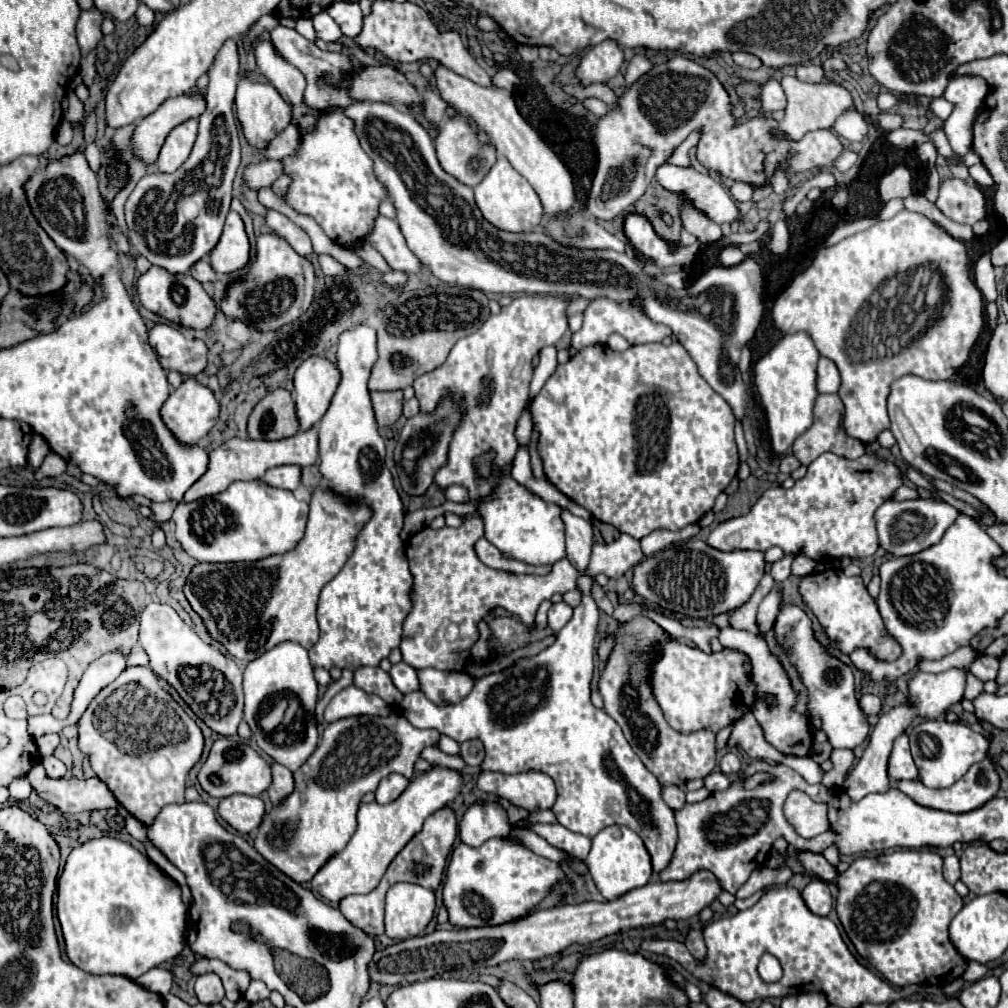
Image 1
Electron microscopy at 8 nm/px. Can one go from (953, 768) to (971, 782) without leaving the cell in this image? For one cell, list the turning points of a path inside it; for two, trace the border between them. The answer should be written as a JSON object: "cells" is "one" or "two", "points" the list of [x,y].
{"cells":"two","points":[[935,789],[951,787],[968,772],[968,769],[974,763],[978,763],[978,761],[982,761],[985,758]]}

